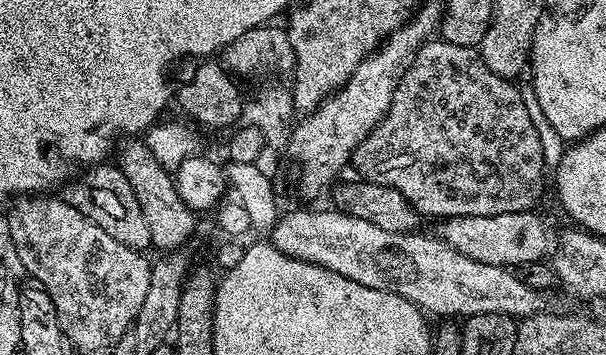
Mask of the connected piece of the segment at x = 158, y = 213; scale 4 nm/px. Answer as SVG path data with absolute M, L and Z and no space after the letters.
M130 139L123 145L126 146L117 150L116 164L128 183L132 183L132 191L136 193L136 203L140 203L144 223L148 223L151 246L155 250L160 249L158 251L181 250L186 245L185 241L195 236L195 210L189 209L184 199L180 199L171 172L153 157L145 140Z

